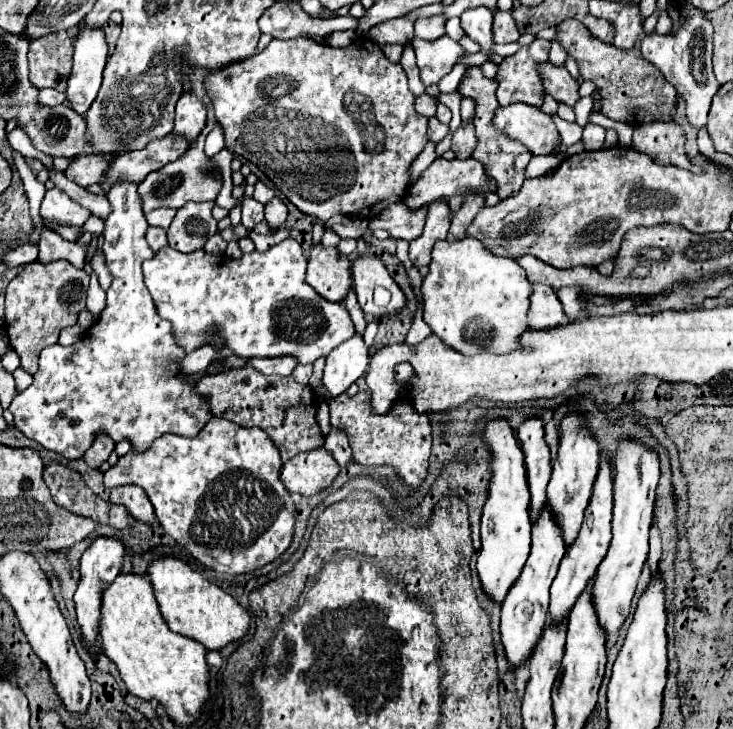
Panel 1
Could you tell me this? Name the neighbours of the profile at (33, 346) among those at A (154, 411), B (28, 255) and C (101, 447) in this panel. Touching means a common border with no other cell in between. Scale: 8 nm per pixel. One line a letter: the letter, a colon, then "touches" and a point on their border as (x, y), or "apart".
A: touches (39, 354)
B: touches (30, 261)
C: apart

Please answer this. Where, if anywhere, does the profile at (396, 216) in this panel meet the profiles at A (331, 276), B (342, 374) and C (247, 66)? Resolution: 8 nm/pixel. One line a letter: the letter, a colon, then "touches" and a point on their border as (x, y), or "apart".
A: apart
B: apart
C: touches (386, 207)

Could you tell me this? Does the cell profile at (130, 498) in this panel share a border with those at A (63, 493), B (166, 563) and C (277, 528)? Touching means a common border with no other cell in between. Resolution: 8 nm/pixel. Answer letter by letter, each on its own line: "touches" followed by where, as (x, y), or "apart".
A: touches (122, 506)
B: apart
C: touches (145, 493)

